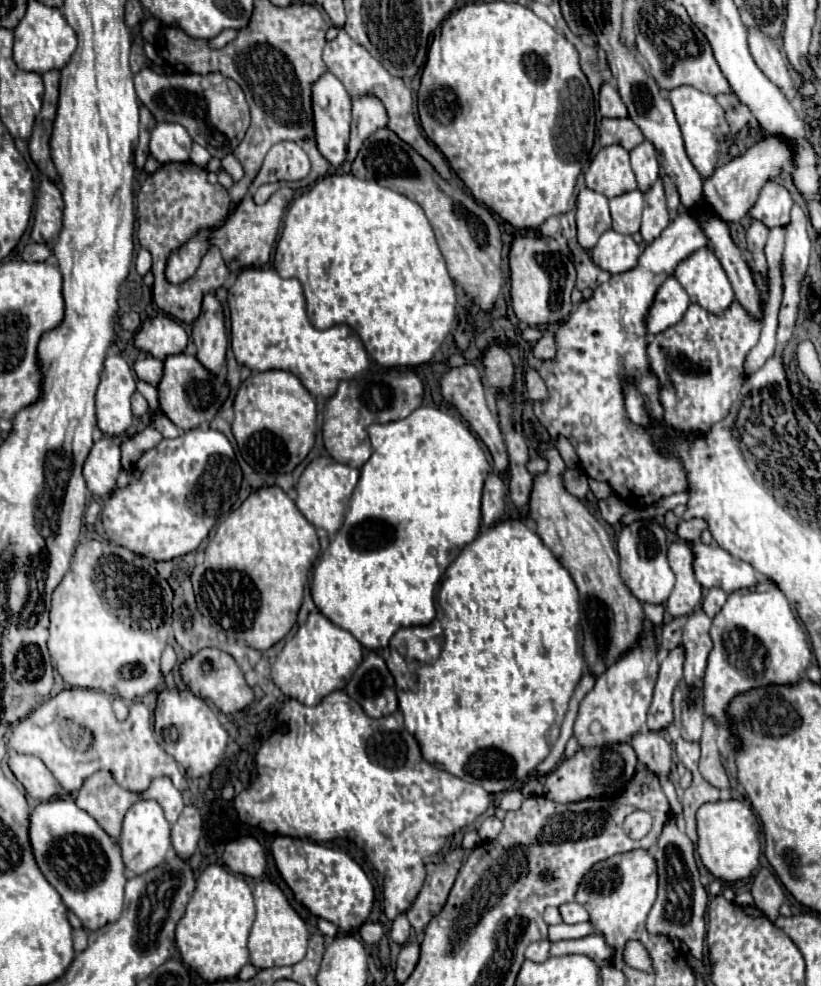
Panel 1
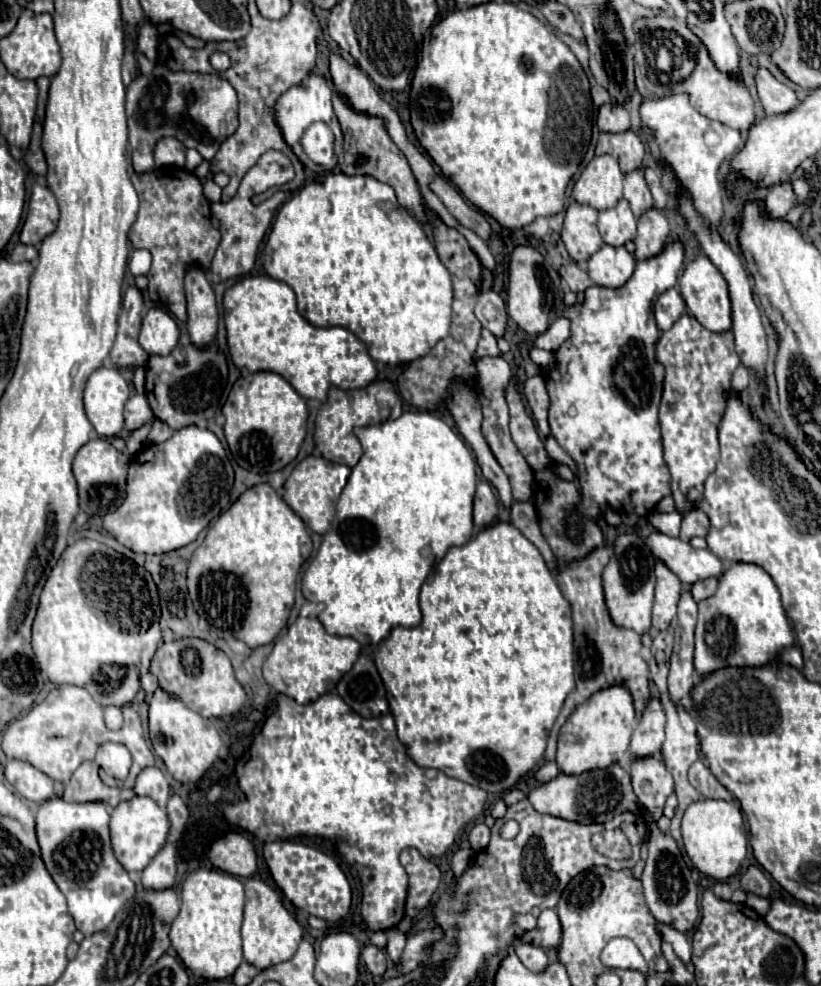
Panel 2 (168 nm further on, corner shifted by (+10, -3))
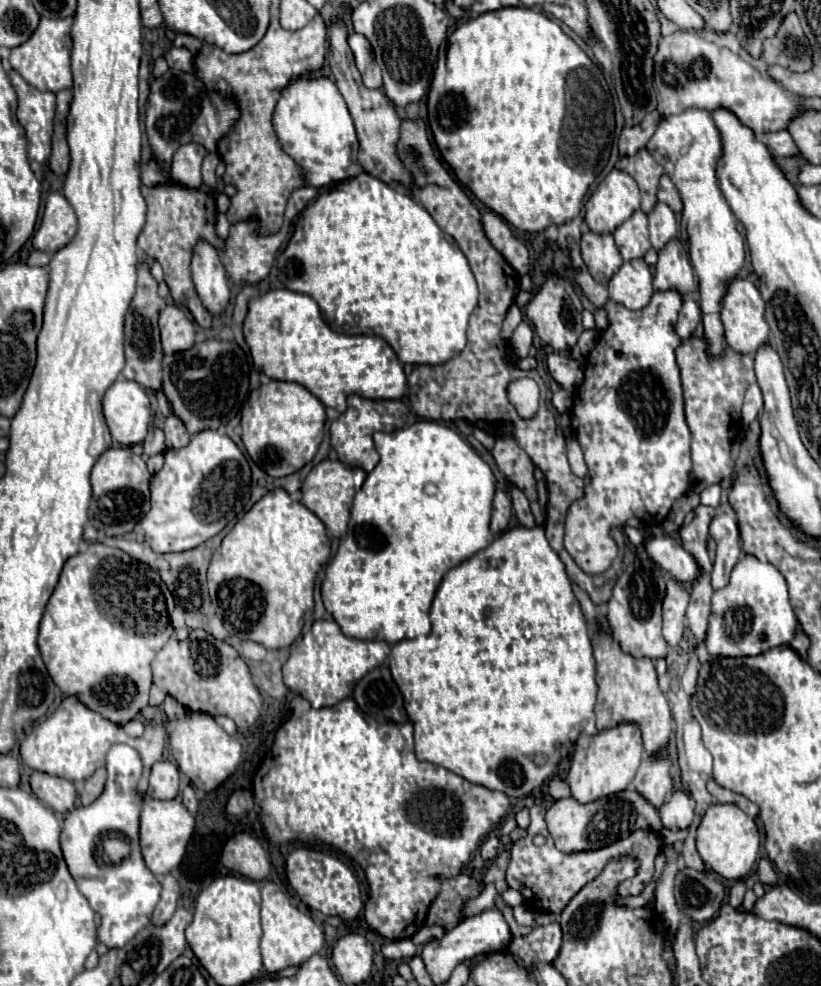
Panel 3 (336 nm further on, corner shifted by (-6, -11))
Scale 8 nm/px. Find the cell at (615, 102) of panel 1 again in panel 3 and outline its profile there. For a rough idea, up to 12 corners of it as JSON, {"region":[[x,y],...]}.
{"region":[[650,112],[640,124],[620,134],[620,154],[634,156],[644,148],[660,122]]}

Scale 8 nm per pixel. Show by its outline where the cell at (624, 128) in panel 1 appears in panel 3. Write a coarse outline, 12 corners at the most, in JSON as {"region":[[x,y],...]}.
{"region":[[642,148],[620,158],[616,170],[628,172],[642,194],[642,212],[658,202],[662,166]]}

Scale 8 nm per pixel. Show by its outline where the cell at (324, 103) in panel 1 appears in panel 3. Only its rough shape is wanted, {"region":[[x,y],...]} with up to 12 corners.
{"region":[[330,78],[292,80],[272,124],[310,186],[338,184],[356,130]]}

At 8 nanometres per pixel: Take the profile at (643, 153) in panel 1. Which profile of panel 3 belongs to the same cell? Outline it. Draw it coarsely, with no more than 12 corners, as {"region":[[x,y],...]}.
{"region":[[662,202],[648,214],[650,244],[660,252],[678,236],[674,212]]}

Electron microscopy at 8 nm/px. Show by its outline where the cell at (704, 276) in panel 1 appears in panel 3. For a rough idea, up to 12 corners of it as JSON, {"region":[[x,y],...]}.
{"region":[[736,278],[722,304],[726,344],[756,354],[770,338],[758,288]]}

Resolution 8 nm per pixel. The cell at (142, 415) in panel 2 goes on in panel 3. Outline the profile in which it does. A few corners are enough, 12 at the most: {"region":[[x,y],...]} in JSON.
{"region":[[156,426],[144,440],[144,454],[166,452],[164,432]]}

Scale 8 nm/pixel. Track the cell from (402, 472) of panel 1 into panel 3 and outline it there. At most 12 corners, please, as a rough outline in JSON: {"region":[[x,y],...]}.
{"region":[[452,428],[374,432],[322,600],[346,636],[430,632],[494,538],[490,466]]}

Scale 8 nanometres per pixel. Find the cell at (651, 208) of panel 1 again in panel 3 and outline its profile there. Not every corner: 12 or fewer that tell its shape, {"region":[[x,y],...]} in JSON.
{"region":[[678,240],[658,254],[656,290],[688,296],[698,286]]}

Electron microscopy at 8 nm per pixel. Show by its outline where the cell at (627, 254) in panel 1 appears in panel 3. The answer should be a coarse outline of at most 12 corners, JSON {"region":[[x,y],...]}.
{"region":[[624,262],[608,284],[610,300],[628,310],[652,298],[650,266]]}

